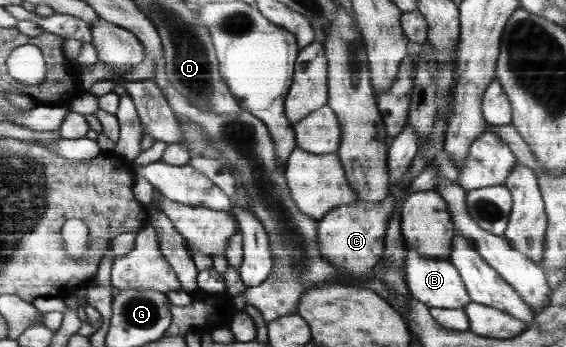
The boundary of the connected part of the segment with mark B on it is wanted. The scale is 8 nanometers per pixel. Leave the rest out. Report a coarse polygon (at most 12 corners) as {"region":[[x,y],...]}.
{"region":[[404,248],[409,294],[429,308],[471,303],[461,273],[445,258]]}

